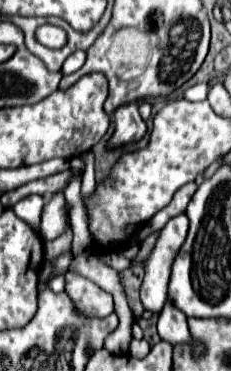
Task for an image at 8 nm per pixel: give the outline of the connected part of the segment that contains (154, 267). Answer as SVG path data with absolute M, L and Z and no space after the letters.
M185 213L169 219L169 223L161 229L157 243L149 257L143 261L145 279L141 285L141 301L143 307L151 313L161 313L163 303L167 299L167 287L171 277L171 265L179 247L185 243L189 229L189 219Z

